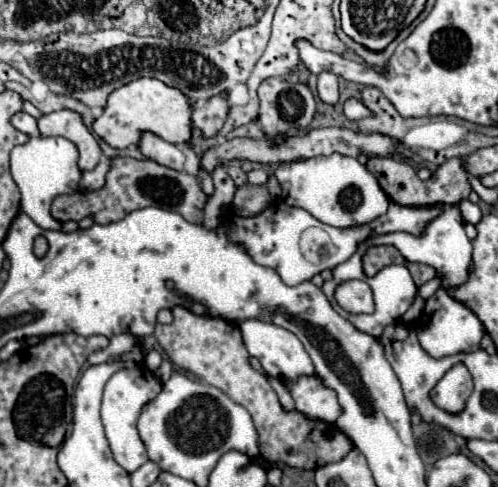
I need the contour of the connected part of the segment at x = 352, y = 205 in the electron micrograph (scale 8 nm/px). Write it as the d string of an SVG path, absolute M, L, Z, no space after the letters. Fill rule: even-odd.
M331 154L301 162L287 162L275 170L281 184L281 198L287 206L307 210L313 218L335 228L355 228L373 222L389 208L389 198L381 190L377 178L357 162L357 158Z

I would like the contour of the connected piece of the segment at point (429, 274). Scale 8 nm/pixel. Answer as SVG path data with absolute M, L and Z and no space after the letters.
M407 262L407 268L409 268L409 272L413 276L413 282L417 284L417 288L423 286L427 280L435 278L435 270L431 266L427 266L427 264L411 264L411 262Z

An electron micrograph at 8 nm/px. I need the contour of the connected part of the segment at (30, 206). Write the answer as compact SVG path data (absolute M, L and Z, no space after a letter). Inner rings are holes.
M17 112L11 118L11 124L19 132L25 132L29 136L29 140L23 146L15 146L11 150L11 176L17 184L17 188L21 190L21 212L25 212L37 226L41 226L45 230L61 230L61 222L57 222L51 216L49 208L51 208L51 202L55 196L77 190L81 170L77 168L75 144L71 144L69 140L63 140L59 136L51 136L51 138L39 136L37 120L25 112Z

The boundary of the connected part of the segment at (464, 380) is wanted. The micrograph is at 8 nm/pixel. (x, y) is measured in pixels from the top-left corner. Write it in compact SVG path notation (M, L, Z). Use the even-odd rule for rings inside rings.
M459 362L431 390L431 400L447 412L459 412L463 410L463 404L471 394L471 388L471 376L467 368Z

